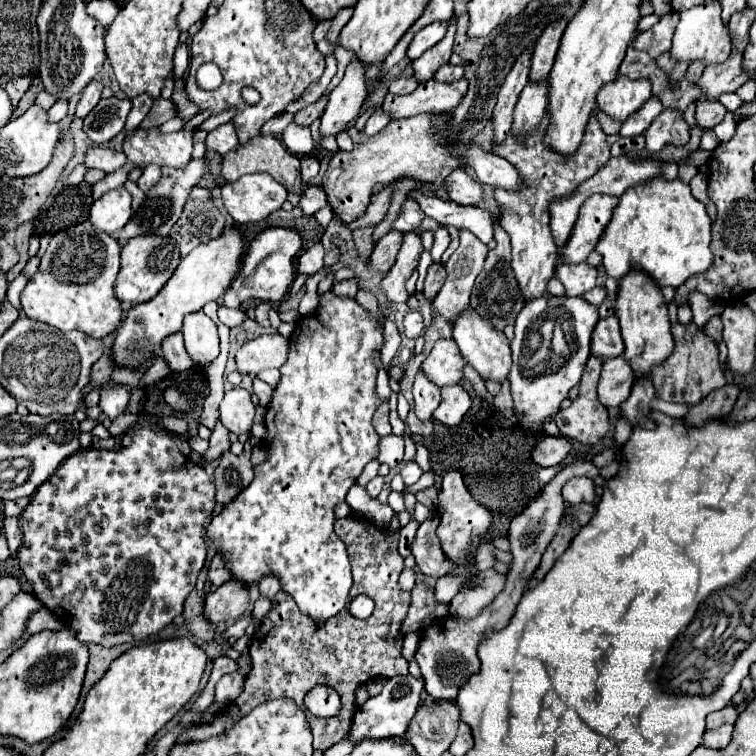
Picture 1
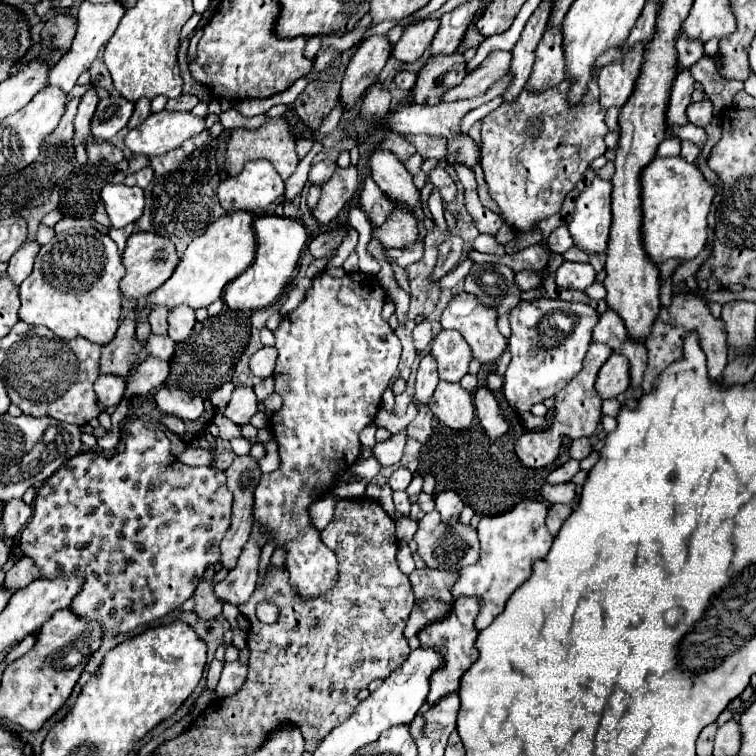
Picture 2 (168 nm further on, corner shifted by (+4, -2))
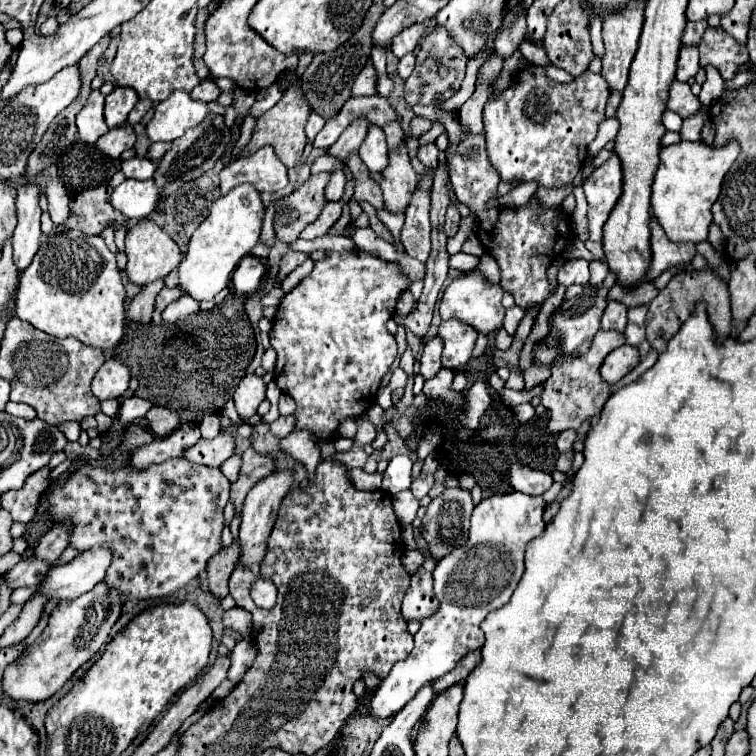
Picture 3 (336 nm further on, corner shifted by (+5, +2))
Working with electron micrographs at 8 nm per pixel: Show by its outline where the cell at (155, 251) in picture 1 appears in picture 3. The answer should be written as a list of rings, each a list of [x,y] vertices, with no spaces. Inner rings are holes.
[[[148,218],[132,222],[132,226],[128,228],[126,254],[128,254],[126,274],[128,274],[130,282],[134,282],[138,286],[146,286],[146,284],[150,284],[150,282],[154,282],[158,278],[164,278],[168,272],[178,268],[178,264],[182,262],[182,252],[178,250],[176,242],[160,226],[156,226]]]

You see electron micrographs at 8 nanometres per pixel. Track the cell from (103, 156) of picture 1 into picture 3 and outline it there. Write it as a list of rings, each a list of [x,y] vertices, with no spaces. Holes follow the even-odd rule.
[[[118,126],[108,130],[104,136],[100,136],[96,148],[110,158],[118,158],[124,150],[130,150],[134,146],[134,140],[136,136],[130,126]]]

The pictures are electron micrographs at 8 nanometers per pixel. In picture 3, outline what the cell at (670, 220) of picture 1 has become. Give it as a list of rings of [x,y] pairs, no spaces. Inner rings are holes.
[[[678,142],[660,150],[660,166],[652,184],[652,214],[664,228],[672,242],[702,242],[708,238],[708,226],[712,224],[712,204],[716,202],[722,180],[734,160],[740,146],[730,142],[722,148],[708,146],[704,142]]]

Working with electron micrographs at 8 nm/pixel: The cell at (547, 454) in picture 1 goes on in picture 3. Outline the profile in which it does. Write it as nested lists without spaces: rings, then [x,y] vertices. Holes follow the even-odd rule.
[[[600,330],[594,340],[590,350],[584,356],[574,356],[568,358],[560,368],[552,370],[552,376],[544,382],[544,390],[542,390],[542,406],[546,406],[546,410],[550,412],[550,422],[546,426],[546,430],[550,434],[559,434],[574,428],[578,430],[582,426],[582,422],[590,420],[594,414],[598,414],[602,410],[602,406],[606,404],[610,392],[608,392],[608,384],[600,378],[600,366],[604,362],[604,358],[614,350],[620,348],[624,344],[624,334],[620,332],[604,332]]]

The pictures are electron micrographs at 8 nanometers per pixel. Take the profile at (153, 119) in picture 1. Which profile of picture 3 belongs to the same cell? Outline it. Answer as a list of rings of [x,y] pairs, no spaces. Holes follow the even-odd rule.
[[[204,80],[204,82],[200,82],[200,84],[190,92],[190,98],[202,100],[202,102],[212,102],[212,100],[218,98],[218,94],[220,94],[220,88],[218,88],[214,82]]]

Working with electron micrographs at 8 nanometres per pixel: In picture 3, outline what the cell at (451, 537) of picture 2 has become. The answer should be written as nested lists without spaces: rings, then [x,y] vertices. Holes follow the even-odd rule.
[[[448,488],[448,492],[444,492],[444,496],[434,498],[426,510],[426,516],[422,518],[422,538],[428,544],[428,552],[430,556],[438,562],[444,556],[448,556],[454,548],[464,546],[468,542],[468,528],[470,528],[470,514],[474,510],[472,504],[472,496],[468,490],[460,490],[460,488]]]

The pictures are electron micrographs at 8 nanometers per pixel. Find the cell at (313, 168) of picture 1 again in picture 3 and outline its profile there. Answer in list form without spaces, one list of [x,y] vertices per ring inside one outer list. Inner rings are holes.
[[[314,112],[310,114],[308,122],[306,122],[306,136],[308,136],[308,142],[312,142],[316,138],[316,134],[322,130],[324,126],[324,120],[320,116],[314,116]]]

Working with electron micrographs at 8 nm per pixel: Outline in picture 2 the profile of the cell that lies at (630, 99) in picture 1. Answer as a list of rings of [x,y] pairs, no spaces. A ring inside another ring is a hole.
[[[635,44],[633,48],[625,50],[621,62],[607,64],[599,70],[597,82],[601,90],[601,106],[621,108],[629,100],[641,70],[641,62],[643,62],[643,46]]]

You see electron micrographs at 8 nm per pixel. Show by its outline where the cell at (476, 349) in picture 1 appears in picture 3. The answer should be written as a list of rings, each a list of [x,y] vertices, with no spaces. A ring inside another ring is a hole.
[[[470,270],[470,272],[464,272],[460,278],[452,280],[452,284],[444,290],[444,296],[440,300],[440,316],[442,316],[442,320],[450,320],[450,318],[464,320],[478,334],[490,336],[502,328],[502,320],[504,320],[502,288],[500,286],[488,286],[480,278],[482,276],[478,272]]]

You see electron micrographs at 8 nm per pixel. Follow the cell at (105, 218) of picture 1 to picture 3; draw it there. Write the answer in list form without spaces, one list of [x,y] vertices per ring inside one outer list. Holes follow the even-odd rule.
[[[124,180],[120,186],[114,188],[110,202],[128,222],[134,222],[148,218],[154,212],[158,194],[160,192],[156,192],[154,180]]]

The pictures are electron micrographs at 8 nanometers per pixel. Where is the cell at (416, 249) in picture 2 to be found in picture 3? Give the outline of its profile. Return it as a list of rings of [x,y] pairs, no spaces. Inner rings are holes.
[[[422,178],[410,206],[406,210],[406,222],[402,226],[402,244],[408,256],[426,262],[430,254],[430,178]]]

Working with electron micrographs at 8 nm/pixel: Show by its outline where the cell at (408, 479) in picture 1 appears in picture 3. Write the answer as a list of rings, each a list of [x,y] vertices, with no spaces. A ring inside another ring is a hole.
[[[394,456],[384,472],[382,490],[388,494],[396,494],[408,490],[410,484],[412,484],[412,460],[408,456]]]

